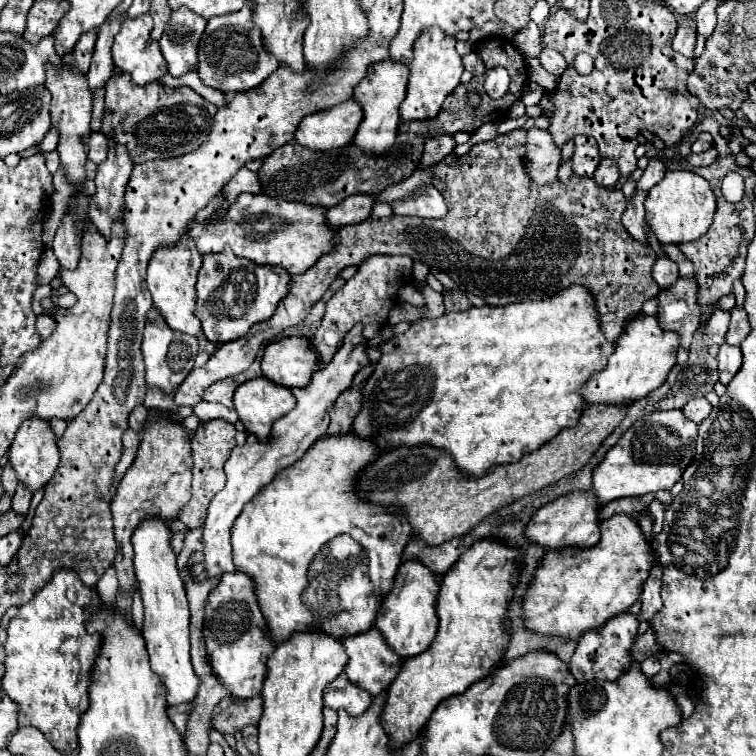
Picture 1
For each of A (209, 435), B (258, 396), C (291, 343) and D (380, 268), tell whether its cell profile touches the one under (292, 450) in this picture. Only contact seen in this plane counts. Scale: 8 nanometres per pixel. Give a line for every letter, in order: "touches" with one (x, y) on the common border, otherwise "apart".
A: touches (224, 484)
B: touches (276, 420)
C: touches (310, 380)
D: touches (344, 338)

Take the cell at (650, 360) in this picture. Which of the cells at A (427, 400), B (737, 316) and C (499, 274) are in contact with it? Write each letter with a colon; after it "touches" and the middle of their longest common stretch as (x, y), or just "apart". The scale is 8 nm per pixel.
A: touches (596, 372)
B: apart
C: touches (625, 325)

